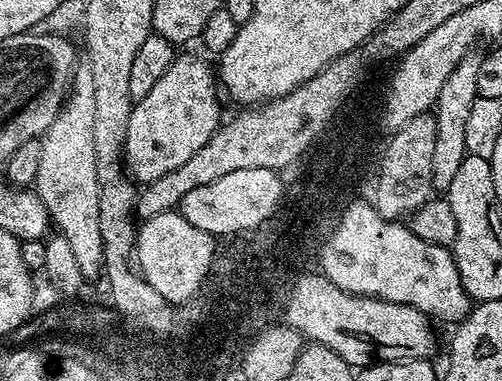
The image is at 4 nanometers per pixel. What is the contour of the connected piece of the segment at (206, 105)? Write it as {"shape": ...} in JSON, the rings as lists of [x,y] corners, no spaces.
{"shape":[[[177,55],[150,94],[133,103],[123,158],[129,177],[146,185],[162,178],[162,174],[170,174],[170,170],[178,170],[178,166],[198,154],[222,123],[219,95],[213,65],[211,68],[200,56]]]}

